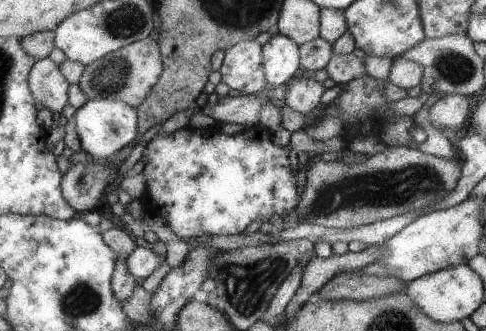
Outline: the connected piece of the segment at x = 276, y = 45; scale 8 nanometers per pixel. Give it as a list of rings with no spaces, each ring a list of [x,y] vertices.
[[[277,32],[262,47],[271,88],[280,87],[297,76],[302,68],[300,46],[290,36]]]

